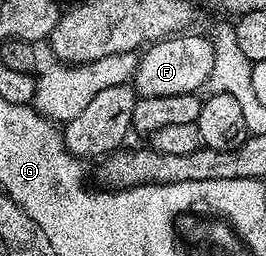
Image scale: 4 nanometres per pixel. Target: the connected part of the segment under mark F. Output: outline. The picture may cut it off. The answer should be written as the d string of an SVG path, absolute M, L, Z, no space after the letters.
M188 31L156 41L142 50L135 65L133 88L139 97L199 93L206 86L212 71L213 47L210 40L206 36L198 37L195 31Z

